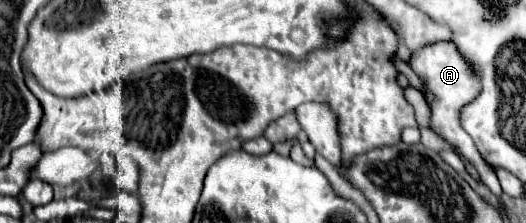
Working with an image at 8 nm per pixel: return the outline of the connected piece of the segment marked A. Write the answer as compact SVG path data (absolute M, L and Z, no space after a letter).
M436 42L436 44L430 44L430 46L420 48L412 56L412 70L428 86L428 104L430 104L430 110L432 110L432 128L438 134L442 134L448 142L452 142L454 146L458 146L458 150L462 150L462 154L480 172L482 182L500 198L502 196L502 188L498 184L498 178L494 174L494 168L478 154L474 142L466 136L466 132L460 126L460 112L462 112L462 108L466 104L470 104L480 94L480 90L482 90L478 70L462 56L462 52L452 42Z

